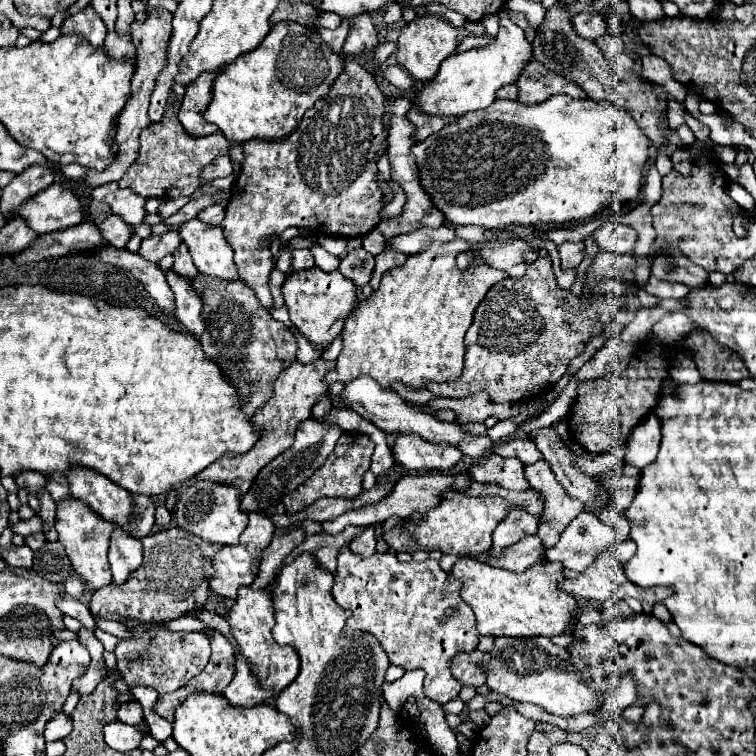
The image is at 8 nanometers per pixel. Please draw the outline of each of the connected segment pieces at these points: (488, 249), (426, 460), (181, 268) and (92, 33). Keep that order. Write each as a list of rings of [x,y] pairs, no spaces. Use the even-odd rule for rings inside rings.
[[[515,240],[515,242],[487,242],[485,248],[475,250],[475,252],[465,252],[457,258],[459,268],[467,268],[471,258],[483,258],[489,266],[507,272],[511,278],[521,278],[527,270],[529,264],[533,264],[539,258],[539,252],[533,250],[531,246],[527,246],[527,242],[523,240]]]
[[[397,436],[391,444],[391,452],[393,458],[411,472],[449,470],[463,456],[453,444],[433,444],[417,436]]]
[[[179,244],[179,248],[173,252],[173,270],[185,278],[195,278],[195,274],[199,272],[189,256],[189,250],[185,248],[185,244]]]
[[[87,6],[63,22],[61,34],[83,34],[95,48],[99,48],[99,46],[103,46],[107,28],[105,28],[101,16],[91,6]]]

